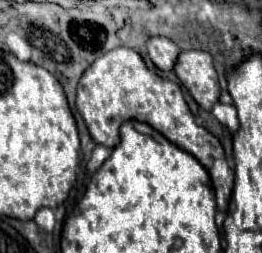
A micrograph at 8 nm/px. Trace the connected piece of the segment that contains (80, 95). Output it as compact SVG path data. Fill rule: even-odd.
M116 48L100 56L80 78L78 92L76 92L76 106L90 130L90 136L96 144L114 148L120 140L118 128L126 120L138 120L150 124L154 130L158 130L164 138L168 138L172 144L184 148L188 154L196 156L198 162L208 170L218 202L218 210L226 212L228 202L232 196L232 182L234 172L230 170L222 144L216 136L212 136L206 128L198 126L186 100L176 82L164 80L152 70L146 68L144 60L138 52L130 48Z

